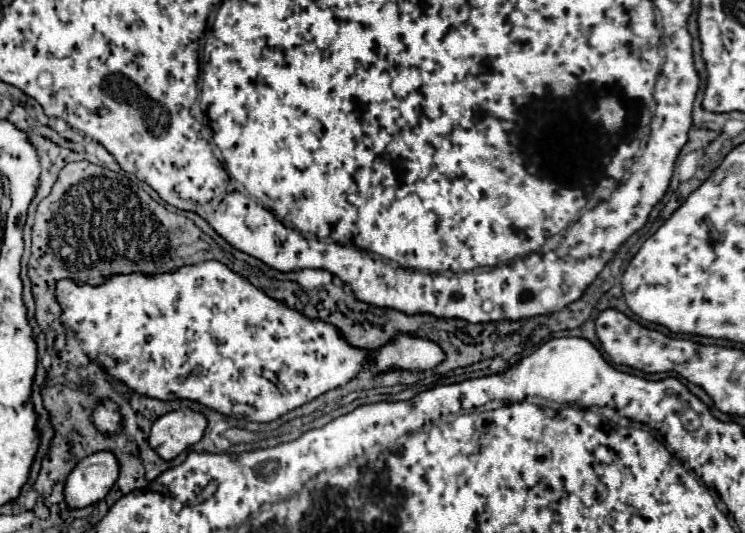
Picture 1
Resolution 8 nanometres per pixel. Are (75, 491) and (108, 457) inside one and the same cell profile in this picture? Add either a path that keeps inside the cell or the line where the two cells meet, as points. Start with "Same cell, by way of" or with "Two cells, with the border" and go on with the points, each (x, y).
Same cell, by way of (108, 476)

